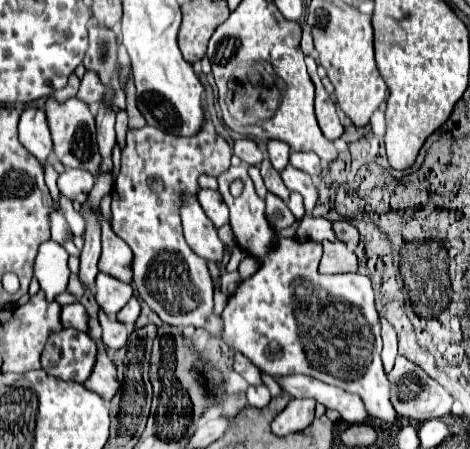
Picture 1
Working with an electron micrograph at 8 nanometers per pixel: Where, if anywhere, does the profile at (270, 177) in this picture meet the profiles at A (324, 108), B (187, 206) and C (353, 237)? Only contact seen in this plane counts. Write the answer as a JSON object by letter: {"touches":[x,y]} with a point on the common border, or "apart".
{"A":"apart","B":"apart","C":"apart"}

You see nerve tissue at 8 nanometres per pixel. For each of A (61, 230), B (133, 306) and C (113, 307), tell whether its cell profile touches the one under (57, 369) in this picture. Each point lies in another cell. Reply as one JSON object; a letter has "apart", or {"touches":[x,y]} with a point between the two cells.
{"A":"apart","B":"apart","C":"apart"}

